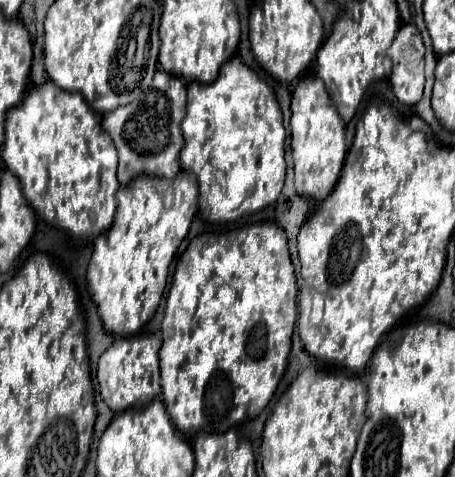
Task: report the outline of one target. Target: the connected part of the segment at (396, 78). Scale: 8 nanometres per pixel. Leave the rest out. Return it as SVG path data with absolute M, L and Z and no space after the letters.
M403 24L389 50L393 58L393 94L405 106L421 100L423 94L423 64L425 64L425 42L413 24Z

